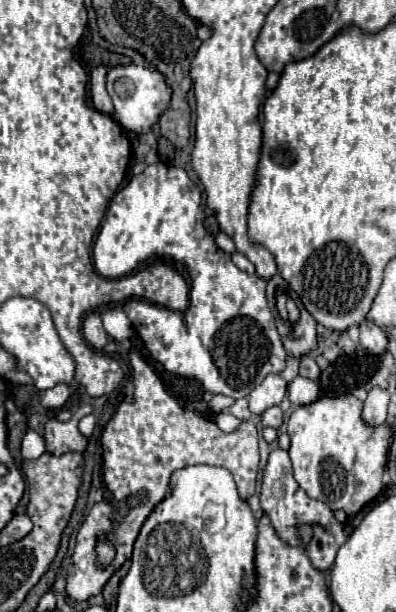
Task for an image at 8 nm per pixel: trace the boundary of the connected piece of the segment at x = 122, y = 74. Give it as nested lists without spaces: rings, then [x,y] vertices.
[[[125,65],[125,67],[111,69],[107,75],[107,93],[115,107],[113,119],[123,129],[135,131],[135,133],[147,133],[151,125],[155,123],[155,119],[161,115],[161,111],[169,107],[169,99],[171,99],[171,89],[163,81],[163,75],[153,69],[145,69],[137,65]]]

